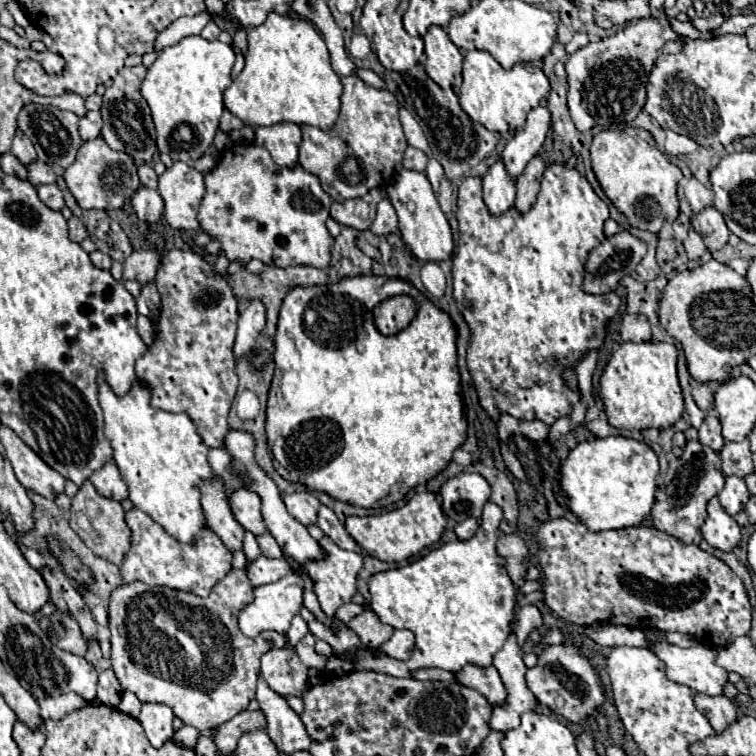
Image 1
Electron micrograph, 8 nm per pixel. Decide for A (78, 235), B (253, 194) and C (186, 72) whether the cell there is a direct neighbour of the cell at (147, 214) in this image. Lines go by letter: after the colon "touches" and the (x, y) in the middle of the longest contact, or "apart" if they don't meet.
A: apart
B: apart
C: apart

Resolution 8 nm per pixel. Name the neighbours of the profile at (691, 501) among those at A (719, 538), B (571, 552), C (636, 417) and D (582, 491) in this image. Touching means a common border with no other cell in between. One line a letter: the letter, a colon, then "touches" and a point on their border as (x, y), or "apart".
A: touches (705, 516)
B: touches (679, 538)
C: apart
D: touches (651, 510)

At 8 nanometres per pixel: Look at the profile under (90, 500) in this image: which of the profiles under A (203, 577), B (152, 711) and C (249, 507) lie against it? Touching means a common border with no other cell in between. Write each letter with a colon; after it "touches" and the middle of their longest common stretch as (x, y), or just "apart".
A: touches (129, 537)
B: apart
C: apart

